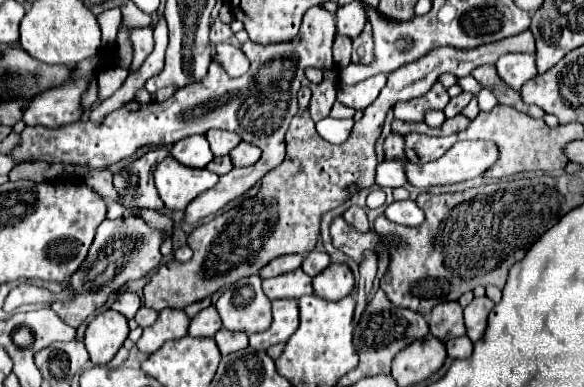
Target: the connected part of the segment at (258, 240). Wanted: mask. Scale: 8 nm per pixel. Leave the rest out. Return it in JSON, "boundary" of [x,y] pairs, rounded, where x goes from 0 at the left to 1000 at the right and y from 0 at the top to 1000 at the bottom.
{"boundary":[[[902,75],[889,90],[820,116],[813,127],[738,127],[721,152],[683,173],[663,199],[659,230],[649,240],[642,266],[622,287],[622,302],[608,318],[598,359],[584,375],[570,375],[543,344],[539,318],[526,287],[526,245],[533,245],[533,235],[515,225],[509,245],[512,287],[488,349],[488,416],[450,457],[440,504],[420,509],[413,525],[396,530],[385,540],[385,550],[372,556],[358,576],[330,592],[324,607],[324,618],[330,618],[330,664],[320,680],[289,674],[272,690],[262,721],[248,736],[248,788],[269,804],[286,793],[317,798],[324,783],[361,767],[378,742],[399,736],[416,716],[443,705],[471,664],[536,649],[546,618],[550,561],[604,509],[594,483],[611,478],[611,488],[632,488],[642,478],[642,370],[652,349],[652,323],[666,282],[683,261],[700,261],[728,245],[759,189],[796,199],[820,168],[844,168],[865,137],[916,137],[909,80]]]}

